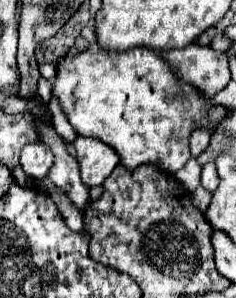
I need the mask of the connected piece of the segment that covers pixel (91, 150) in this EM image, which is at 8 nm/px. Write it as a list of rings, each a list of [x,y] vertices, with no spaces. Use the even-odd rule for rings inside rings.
[[[77,137],[75,149],[77,149],[75,157],[81,169],[81,179],[89,187],[101,185],[109,177],[109,173],[119,165],[119,155],[103,141],[91,137]]]

